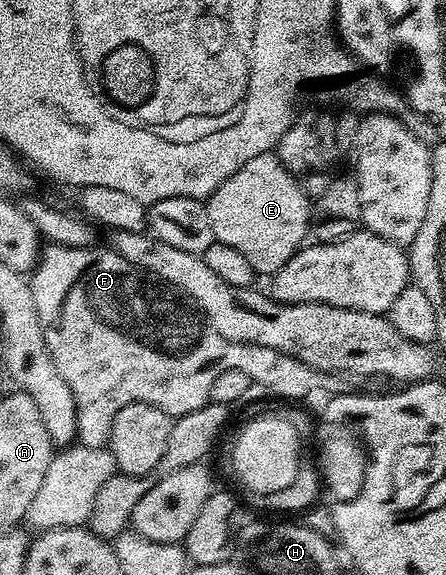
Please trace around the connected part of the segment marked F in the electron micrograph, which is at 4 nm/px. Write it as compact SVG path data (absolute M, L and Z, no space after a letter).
M45 245L40 251L40 260L36 264L36 269L31 271L30 274L34 308L38 312L38 324L42 328L42 336L46 340L50 360L54 360L54 368L58 368L62 380L66 380L66 384L70 387L70 392L74 392L74 404L76 405L76 415L78 416L76 442L86 448L102 448L109 445L112 437L114 416L118 416L118 412L122 412L122 408L126 408L126 404L145 402L151 406L162 408L162 412L173 416L189 414L208 405L210 384L214 384L214 376L218 376L218 372L222 372L226 368L248 370L252 362L251 356L244 354L248 353L245 347L239 342L231 342L222 336L218 336L218 332L214 332L214 328L204 317L204 313L178 288L174 288L170 284L163 282L161 278L156 278L153 274L148 274L134 264L122 260L122 256L118 256L115 250L111 248L100 249L96 246L66 248L65 246Z

